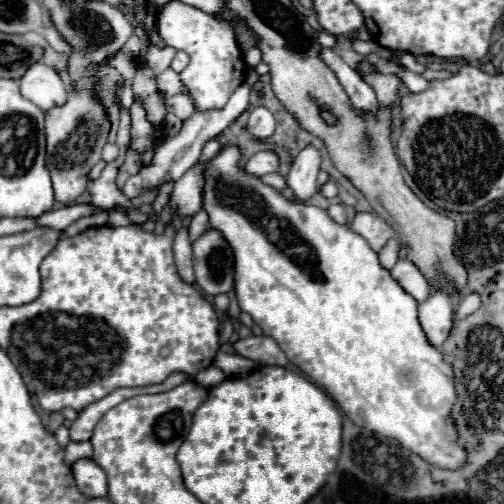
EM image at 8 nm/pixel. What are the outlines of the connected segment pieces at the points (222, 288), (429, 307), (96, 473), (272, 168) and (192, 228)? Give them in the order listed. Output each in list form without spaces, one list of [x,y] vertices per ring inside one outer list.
[[[205,232],[193,244],[195,282],[207,296],[217,296],[233,288],[233,254],[219,232]]]
[[[431,290],[429,300],[419,306],[419,324],[429,344],[441,348],[453,326],[453,306],[445,290]]]
[[[81,458],[77,462],[73,462],[71,466],[77,488],[81,488],[81,492],[85,492],[85,496],[107,496],[107,476],[103,472],[103,468],[91,460],[91,458]]]
[[[261,150],[247,160],[245,168],[247,168],[247,172],[251,172],[255,176],[279,172],[279,156],[273,150]]]
[[[201,210],[201,212],[197,212],[197,216],[193,216],[193,220],[189,224],[189,240],[195,242],[205,232],[205,228],[207,228],[207,214]]]

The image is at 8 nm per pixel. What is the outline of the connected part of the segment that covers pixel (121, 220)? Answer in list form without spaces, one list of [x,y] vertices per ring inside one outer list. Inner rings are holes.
[[[111,212],[111,214],[109,214],[109,220],[107,220],[105,226],[117,228],[117,226],[131,226],[131,224],[135,224],[135,222],[129,220],[125,214],[121,214],[121,212]]]

